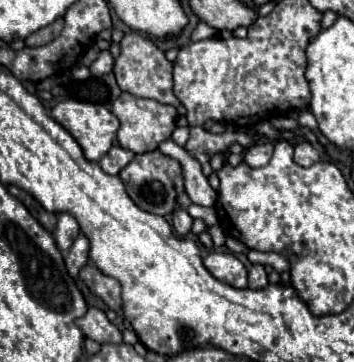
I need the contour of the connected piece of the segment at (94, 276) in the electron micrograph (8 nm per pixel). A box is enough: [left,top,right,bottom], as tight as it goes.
[80,264,122,310]

